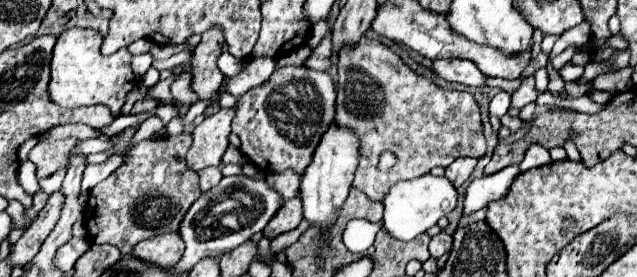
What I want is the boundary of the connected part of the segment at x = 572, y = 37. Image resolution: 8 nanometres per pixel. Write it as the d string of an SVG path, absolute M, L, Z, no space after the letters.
M582 21L580 25L576 25L576 27L572 27L572 29L568 29L568 31L564 31L564 33L560 35L560 39L556 41L556 45L554 45L554 49L552 49L552 57L560 55L568 45L578 45L578 47L582 47L582 45L586 45L588 41L590 41L590 21Z

